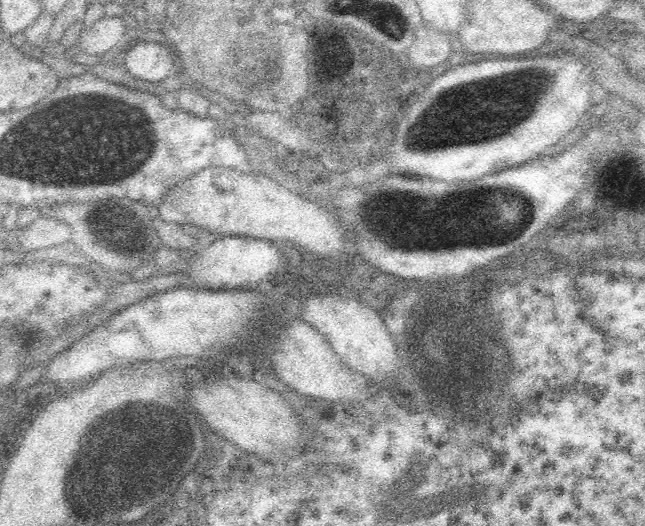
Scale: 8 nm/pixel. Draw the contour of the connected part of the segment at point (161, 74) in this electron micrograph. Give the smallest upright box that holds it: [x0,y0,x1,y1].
[121,42,172,82]

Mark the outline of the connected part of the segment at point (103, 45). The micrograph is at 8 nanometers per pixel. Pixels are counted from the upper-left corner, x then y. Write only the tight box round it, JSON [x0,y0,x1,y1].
[76,16,126,54]

